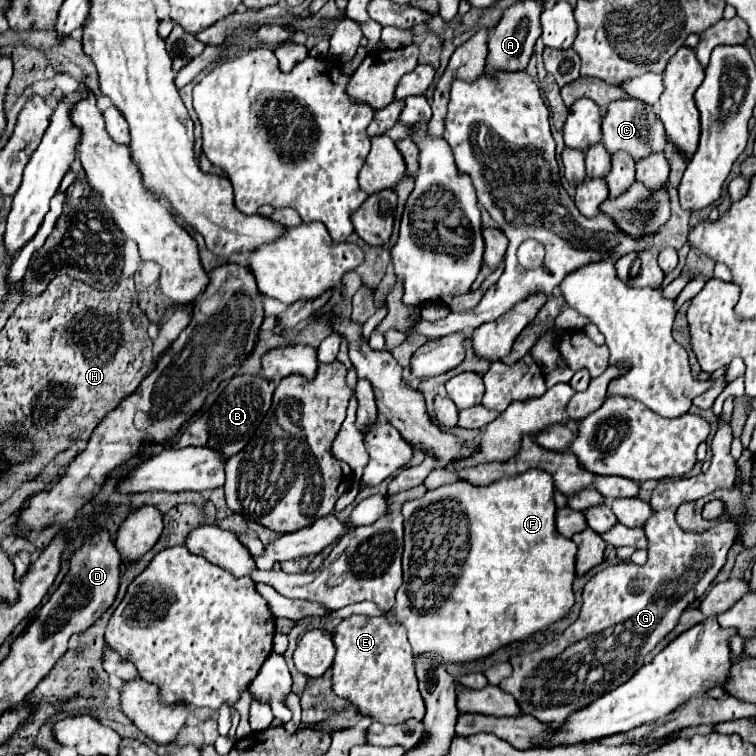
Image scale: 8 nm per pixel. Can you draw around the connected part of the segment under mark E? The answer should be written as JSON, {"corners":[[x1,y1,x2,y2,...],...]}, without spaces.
{"corners":[[354,615,344,619,334,631,336,643,336,659,332,665,332,685,334,693,348,699,360,713,370,715,380,723,400,723,404,719,422,719,424,717,424,699,416,687,414,675,414,657,412,647,408,643,406,629,400,623,388,623,384,617,362,617]]}

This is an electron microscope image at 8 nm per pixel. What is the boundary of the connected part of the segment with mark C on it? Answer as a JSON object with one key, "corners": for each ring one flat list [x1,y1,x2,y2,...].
{"corners":[[622,99,610,103,604,119,602,119,602,145,608,149,610,155,618,151,626,151,634,157,634,161,640,161,652,153,662,153,666,147,666,131,662,121,656,117,650,105,646,105,640,99]]}

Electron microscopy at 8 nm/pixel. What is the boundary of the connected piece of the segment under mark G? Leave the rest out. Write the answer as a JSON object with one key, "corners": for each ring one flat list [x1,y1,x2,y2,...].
{"corners":[[726,399,718,419,718,431,710,445,712,465,706,473,684,479,666,479,652,491,650,505,656,509,656,515,644,527,650,539,648,563,639,567,629,560,619,562,629,567,612,565,600,569,584,587,584,605,578,619,542,649,510,659,514,673,504,679,500,687,514,695,524,715,532,715,544,723,564,725,568,715,626,683,644,665,644,657,658,645,658,641,676,627,682,611,706,593,726,563,729,549,736,541,736,527,734,523,724,521,700,535,686,533,676,525,674,513,678,505,686,501,734,485,736,461,730,455,730,421,732,399]]}

